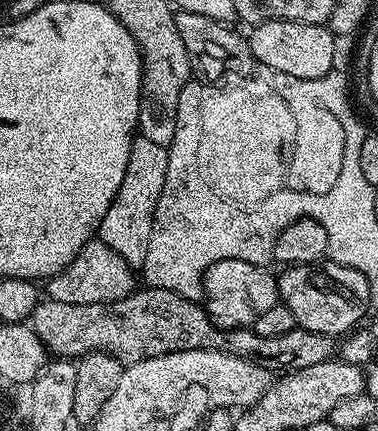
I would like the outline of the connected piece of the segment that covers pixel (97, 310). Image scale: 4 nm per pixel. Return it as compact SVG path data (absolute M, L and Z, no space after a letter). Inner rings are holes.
M143 286L120 301L96 305L64 305L64 301L52 301L46 297L36 305L28 323L34 328L36 337L40 337L47 352L54 354L55 351L58 355L67 355L71 361L83 355L89 355L91 351L108 353L119 359L123 365L139 363L148 357L160 357L181 351L223 351L226 355L235 355L238 359L253 359L267 368L279 367L279 372L289 373L308 369L308 365L320 365L320 361L328 361L336 355L336 343L331 336L305 331L300 326L295 327L292 333L282 334L281 337L260 337L260 333L256 333L249 327L217 327L210 320L210 314L201 302L159 287Z

